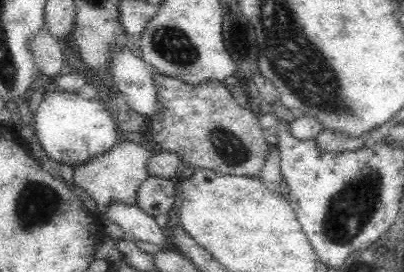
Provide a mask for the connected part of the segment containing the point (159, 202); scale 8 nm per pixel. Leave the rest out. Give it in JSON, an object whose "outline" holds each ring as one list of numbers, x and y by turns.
{"outline":[[152,175,140,184,136,203,142,211,154,218,162,213,170,215,178,191,177,180]]}

